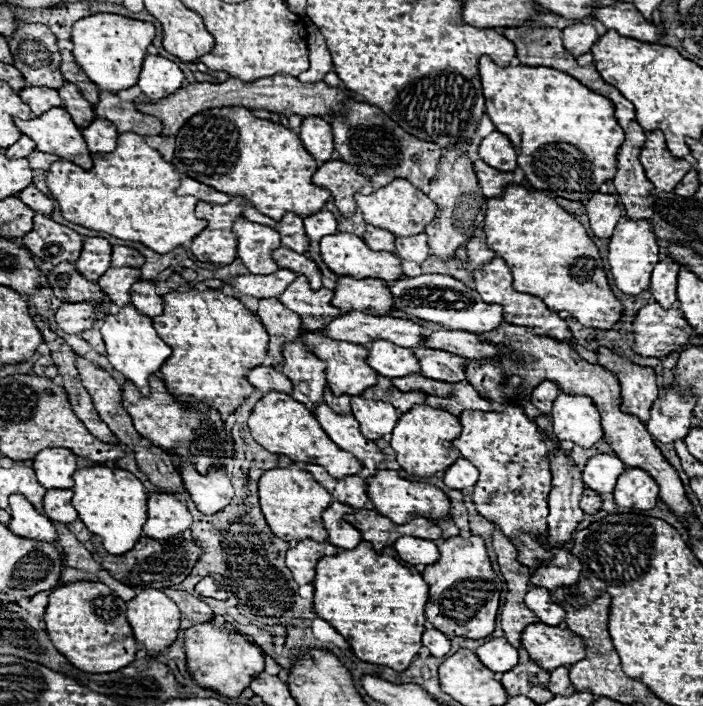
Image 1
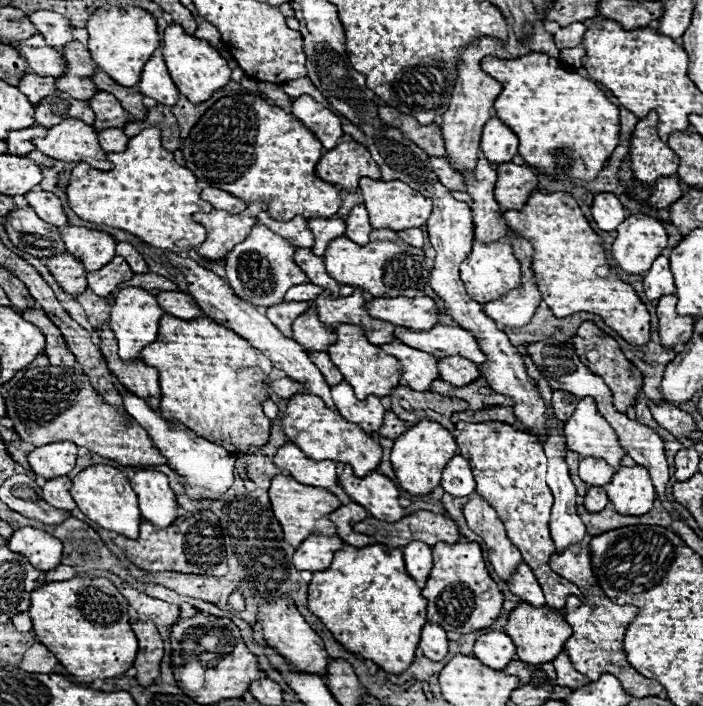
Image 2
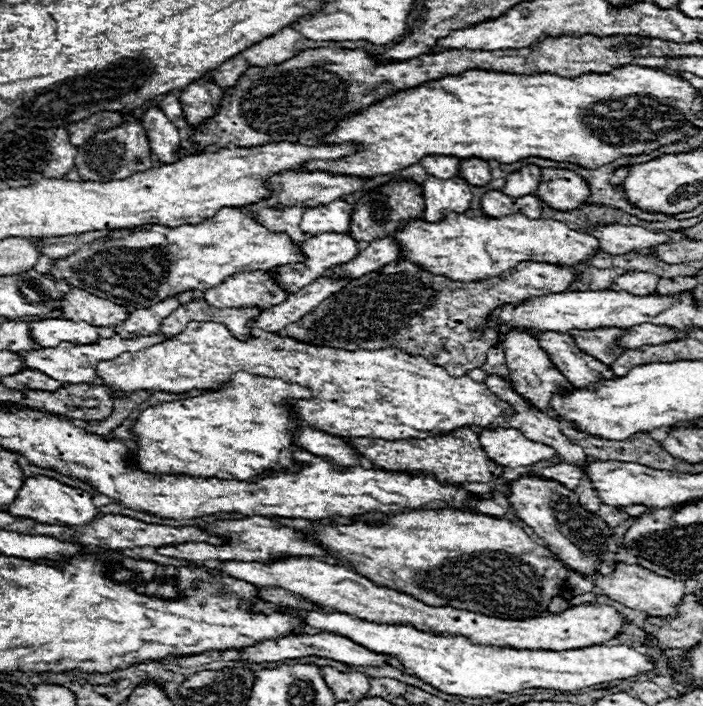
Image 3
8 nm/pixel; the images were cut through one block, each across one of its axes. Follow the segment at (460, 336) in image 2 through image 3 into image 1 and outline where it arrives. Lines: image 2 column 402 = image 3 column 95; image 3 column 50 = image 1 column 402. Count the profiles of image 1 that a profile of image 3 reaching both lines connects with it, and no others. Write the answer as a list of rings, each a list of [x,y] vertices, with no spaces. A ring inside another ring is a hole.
[[[358,310],[334,318],[322,330],[322,334],[334,340],[346,340],[354,344],[366,344],[382,338],[402,348],[418,348],[426,338],[424,328],[416,322],[390,316],[368,316]]]

